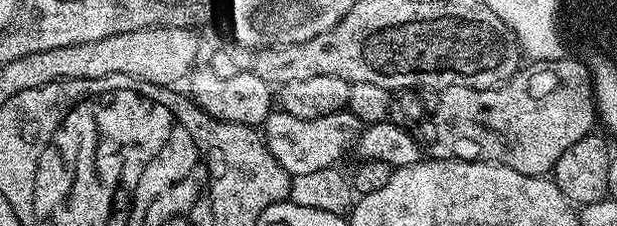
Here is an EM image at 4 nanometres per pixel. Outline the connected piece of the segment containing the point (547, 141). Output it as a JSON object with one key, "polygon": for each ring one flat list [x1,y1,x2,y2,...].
{"polygon":[[566,56,532,68,534,70,518,70,511,81,489,90,489,96,505,98,505,108,509,110,505,112,505,138,513,140,509,142,509,146,517,148,513,152,523,150,527,154,525,158,515,156,519,162,507,164,511,164,515,172,536,178,548,175,559,156,563,156,575,140,583,140,583,136,594,133,599,115,593,100,593,76,588,65]]}

